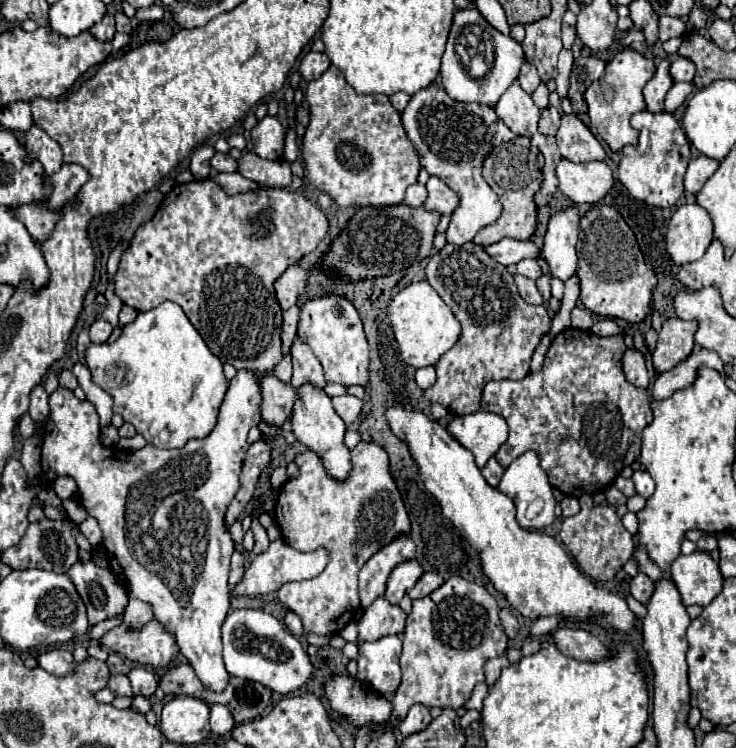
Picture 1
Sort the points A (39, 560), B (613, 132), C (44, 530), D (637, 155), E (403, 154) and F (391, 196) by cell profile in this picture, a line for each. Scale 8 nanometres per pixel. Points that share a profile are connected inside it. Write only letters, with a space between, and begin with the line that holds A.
A C
B
D
E F

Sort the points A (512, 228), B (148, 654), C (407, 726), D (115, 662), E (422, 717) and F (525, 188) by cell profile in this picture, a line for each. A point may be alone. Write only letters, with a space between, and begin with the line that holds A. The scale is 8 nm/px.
A F
B
C E
D

